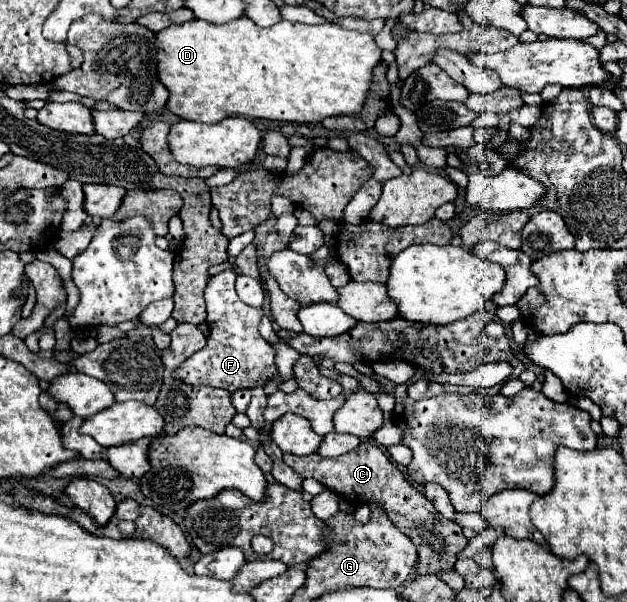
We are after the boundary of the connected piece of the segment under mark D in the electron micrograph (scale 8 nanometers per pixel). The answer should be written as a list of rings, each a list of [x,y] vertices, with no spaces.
[[[239,17],[239,19],[223,23],[223,25],[215,25],[215,23],[193,19],[193,21],[187,21],[187,23],[179,23],[179,25],[171,25],[171,27],[163,29],[159,35],[155,35],[155,47],[157,47],[157,55],[155,55],[157,77],[159,77],[159,81],[163,85],[167,85],[167,91],[169,91],[167,109],[171,113],[175,113],[177,117],[181,117],[181,119],[199,121],[199,123],[217,123],[223,117],[243,115],[243,117],[251,117],[251,119],[261,117],[261,119],[271,119],[271,121],[316,124],[321,123],[325,117],[359,113],[359,109],[363,107],[363,101],[367,97],[369,85],[371,85],[371,71],[381,61],[381,49],[375,45],[375,39],[371,35],[367,35],[367,33],[349,31],[349,29],[343,29],[341,25],[335,25],[335,23],[305,25],[305,23],[291,23],[291,21],[285,21],[285,19],[275,23],[275,25],[271,25],[271,27],[259,27],[249,17]]]

